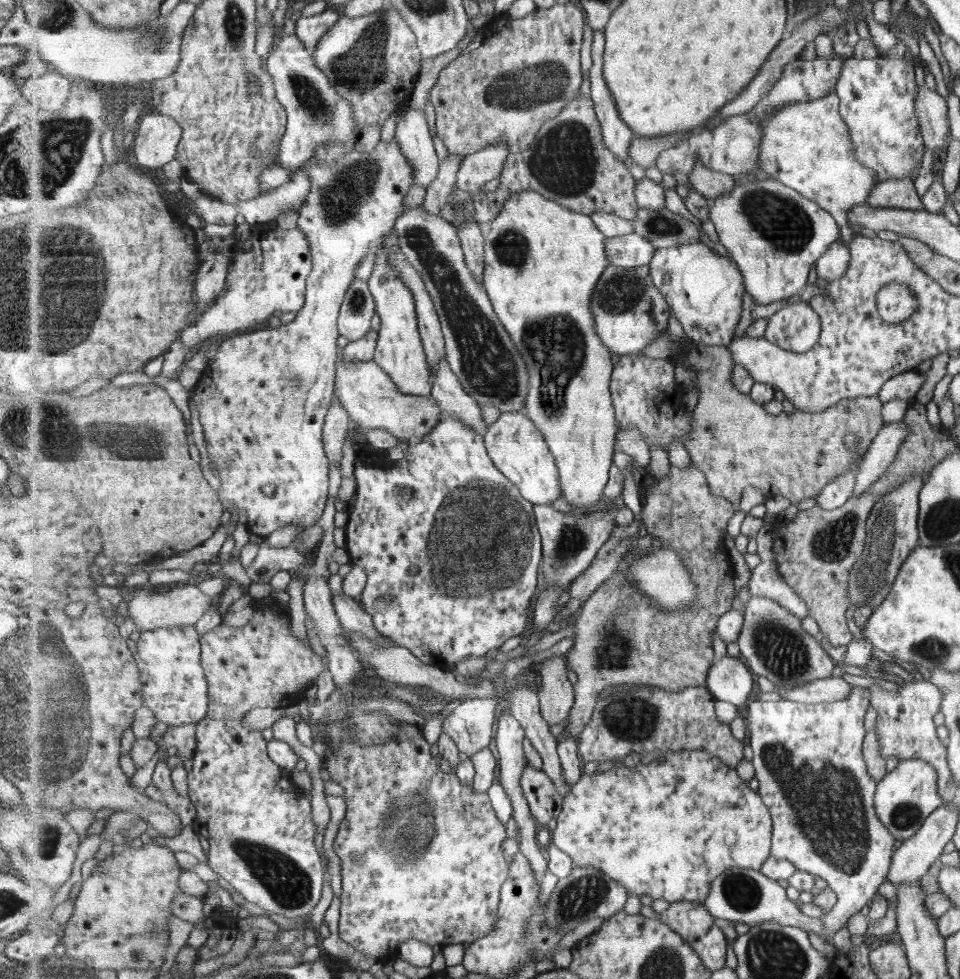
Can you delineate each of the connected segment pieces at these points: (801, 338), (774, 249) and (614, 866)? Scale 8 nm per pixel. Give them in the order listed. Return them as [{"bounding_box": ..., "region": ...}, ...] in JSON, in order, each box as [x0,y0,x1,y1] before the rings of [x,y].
[{"bounding_box":[765,302,822,353],"region":[[[809,302],[783,306],[769,318],[765,338],[794,353],[809,352],[821,339],[822,318]]]},{"bounding_box":[709,176,842,305],"region":[[[759,176],[756,182],[747,182],[746,184],[739,183],[732,191],[723,193],[718,199],[713,200],[709,207],[709,218],[715,224],[720,242],[731,254],[732,259],[739,265],[739,270],[741,270],[746,280],[747,292],[753,298],[755,303],[761,305],[771,304],[771,302],[779,302],[786,298],[791,298],[791,296],[795,296],[795,294],[799,294],[799,292],[807,286],[807,282],[809,282],[809,276],[811,276],[811,268],[813,268],[813,264],[816,264],[829,247],[831,247],[835,242],[841,241],[842,238],[842,230],[840,229],[839,223],[829,211],[822,209],[820,204],[817,204],[813,199],[807,198],[798,190],[785,186],[784,183],[777,181],[776,179],[767,179],[764,176]]]},{"bounding_box":[552,749,773,904],"region":[[[701,749],[666,754],[663,762],[654,760],[648,764],[639,763],[634,767],[619,764],[609,765],[591,774],[584,774],[566,794],[562,813],[557,818],[557,825],[552,834],[552,842],[571,856],[575,866],[593,867],[605,872],[620,882],[631,896],[633,894],[638,897],[647,895],[652,899],[663,899],[670,903],[687,901],[701,904],[705,904],[707,897],[711,894],[712,884],[719,875],[735,867],[761,871],[763,863],[772,856],[772,838],[773,817],[759,790],[756,792],[751,790],[747,781],[741,778],[738,770],[725,764],[722,758]]]}]

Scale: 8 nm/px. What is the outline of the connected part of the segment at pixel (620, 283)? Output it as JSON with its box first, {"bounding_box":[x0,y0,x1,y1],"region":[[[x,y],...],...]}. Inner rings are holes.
{"bounding_box":[593,265,672,356],"region":[[[609,265],[593,291],[593,314],[596,315],[596,331],[603,337],[605,346],[620,356],[641,353],[649,342],[667,330],[672,306],[665,300],[653,282],[650,266],[626,268]]]}

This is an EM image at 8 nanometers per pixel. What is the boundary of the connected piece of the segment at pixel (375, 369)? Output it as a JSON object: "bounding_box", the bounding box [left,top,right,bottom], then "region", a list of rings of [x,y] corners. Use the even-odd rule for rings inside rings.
{"bounding_box":[336,348,444,442],"region":[[[340,348],[336,372],[336,396],[348,410],[353,423],[367,431],[385,429],[394,434],[401,442],[411,438],[422,438],[435,430],[444,417],[444,410],[431,396],[405,395],[396,382],[375,362],[344,361],[344,349]]]}

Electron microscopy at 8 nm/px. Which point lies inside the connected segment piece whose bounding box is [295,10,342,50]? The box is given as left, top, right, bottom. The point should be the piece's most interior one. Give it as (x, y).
(311, 29)

